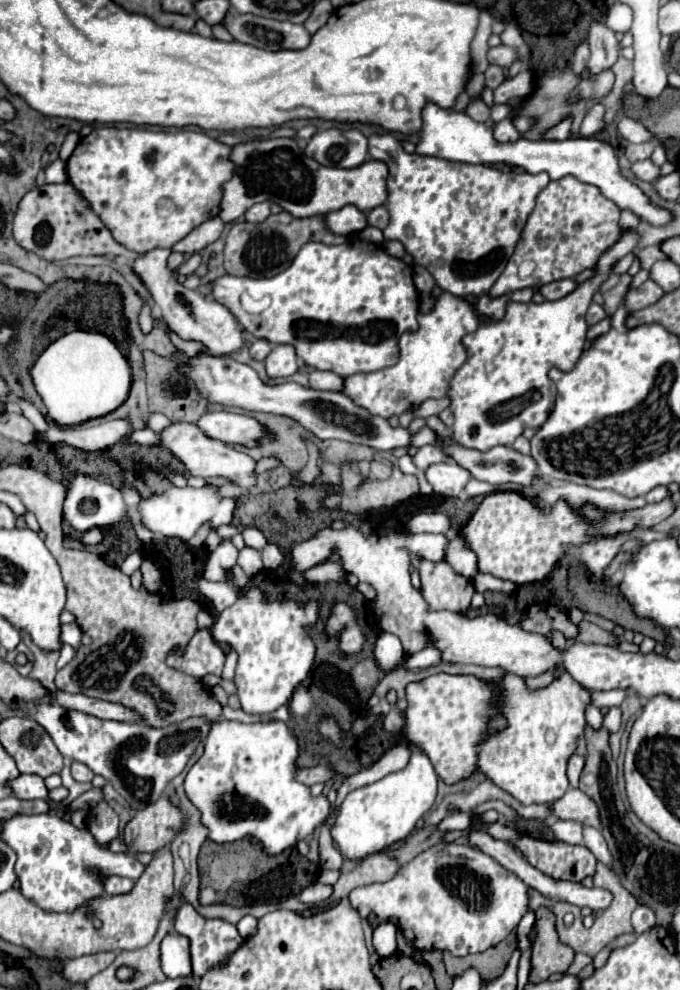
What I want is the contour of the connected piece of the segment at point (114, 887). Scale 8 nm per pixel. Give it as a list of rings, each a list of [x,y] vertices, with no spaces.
[[[110,876],[108,880],[104,880],[104,888],[108,896],[118,896],[118,894],[128,894],[134,888],[134,880],[122,878],[122,876]]]

